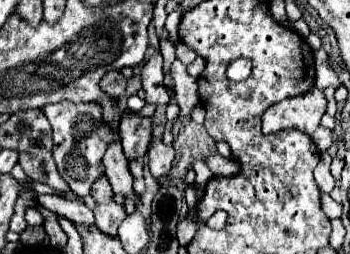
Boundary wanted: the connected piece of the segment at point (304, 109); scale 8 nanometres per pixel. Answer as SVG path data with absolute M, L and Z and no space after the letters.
M313 87L307 95L283 99L281 103L271 105L263 113L263 133L277 133L281 129L295 127L307 135L313 135L325 111L327 103L323 91Z

